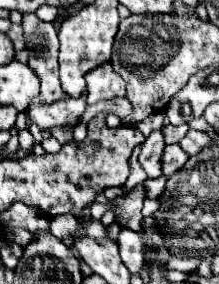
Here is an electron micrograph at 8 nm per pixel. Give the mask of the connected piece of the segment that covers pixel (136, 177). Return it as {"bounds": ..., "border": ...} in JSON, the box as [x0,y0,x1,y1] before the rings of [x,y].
{"bounds":[109,147,147,199],"border":[[[135,147],[135,151],[133,151],[133,155],[131,155],[131,175],[129,175],[129,179],[127,179],[127,183],[123,185],[123,187],[119,187],[119,189],[113,189],[113,195],[109,197],[109,199],[117,199],[117,197],[123,197],[123,195],[127,195],[137,183],[143,183],[145,179],[147,179],[147,173],[139,167],[139,161],[137,161],[137,153],[139,153],[139,147]]]}

